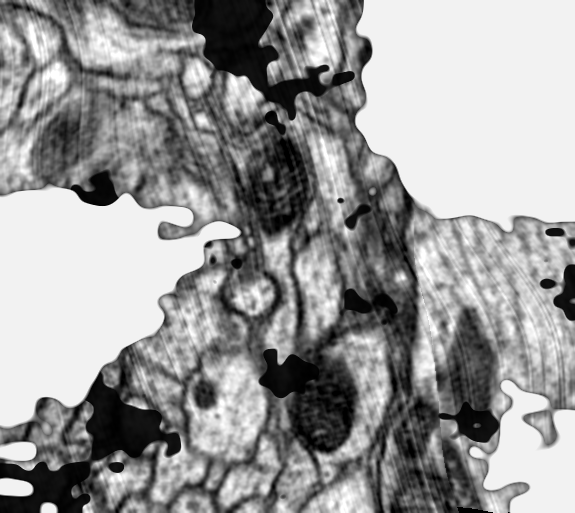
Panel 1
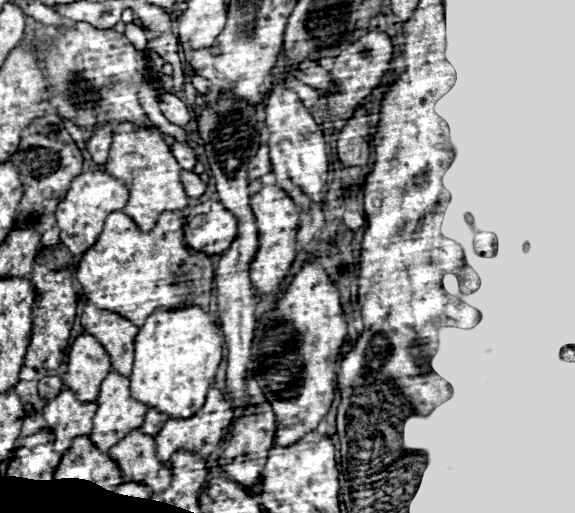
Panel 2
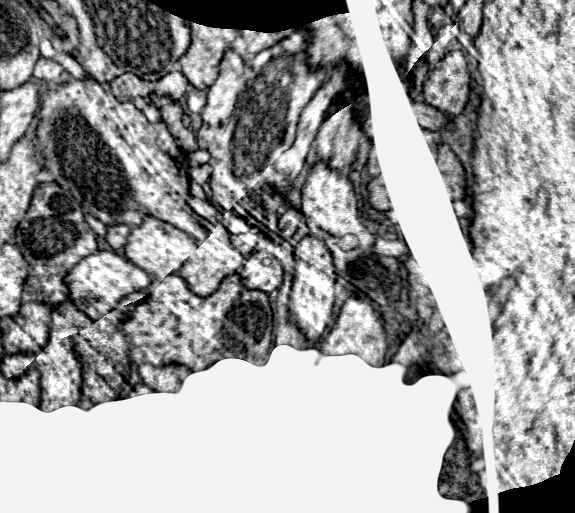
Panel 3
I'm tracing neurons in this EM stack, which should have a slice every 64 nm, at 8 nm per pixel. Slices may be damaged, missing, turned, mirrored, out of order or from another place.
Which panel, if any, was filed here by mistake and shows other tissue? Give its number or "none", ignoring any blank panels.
none

